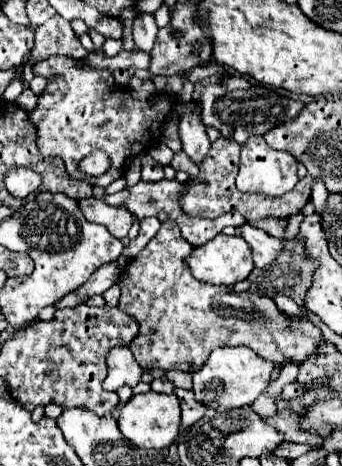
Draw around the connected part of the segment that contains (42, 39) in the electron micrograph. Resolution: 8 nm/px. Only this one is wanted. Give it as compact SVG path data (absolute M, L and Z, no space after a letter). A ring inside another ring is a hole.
M54 16L46 24L38 26L34 32L34 38L36 38L36 44L28 58L28 68L34 68L38 62L46 60L52 54L62 54L72 58L84 58L88 54L82 48L78 36L74 34L70 22L64 20L62 16Z

